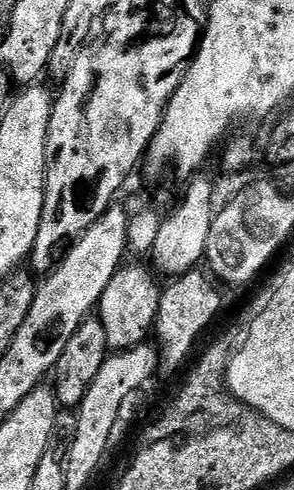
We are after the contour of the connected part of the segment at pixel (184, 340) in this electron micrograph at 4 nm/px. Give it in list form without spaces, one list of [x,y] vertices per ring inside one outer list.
[[[205,272],[203,273],[183,273],[181,277],[171,280],[170,286],[167,284],[162,290],[156,337],[158,333],[157,344],[160,346],[160,365],[163,370],[178,369],[185,363],[190,348],[198,341],[198,336],[213,323],[214,316],[222,309],[222,297],[218,294],[219,286]]]

